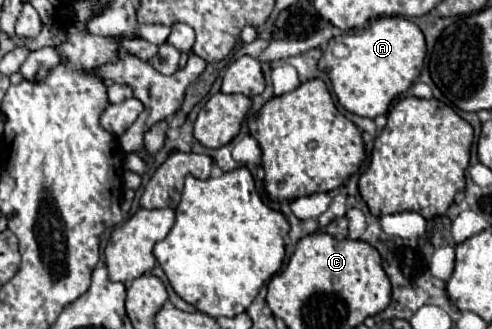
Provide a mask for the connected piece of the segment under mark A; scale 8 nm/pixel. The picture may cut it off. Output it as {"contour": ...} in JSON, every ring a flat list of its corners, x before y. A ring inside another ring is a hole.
{"contour":[[380,17,364,31,332,39,326,47,322,47,322,51,320,69,330,75,338,103,350,113,374,119,378,115,386,115,392,99,402,95,420,75,426,59,426,41,414,21,406,17],[334,43,344,43,348,47,348,57,338,59,332,53]]}

